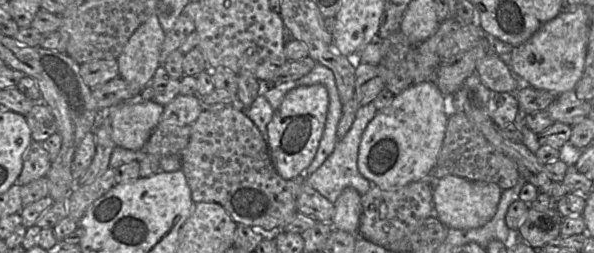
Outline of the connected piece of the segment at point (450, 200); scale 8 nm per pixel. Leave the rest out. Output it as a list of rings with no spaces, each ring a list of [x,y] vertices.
[[[448,175],[437,181],[433,193],[435,215],[447,228],[479,228],[495,215],[502,189],[496,183],[471,181],[463,177]]]

